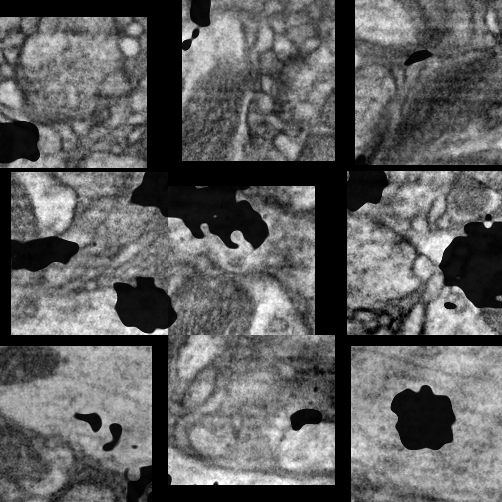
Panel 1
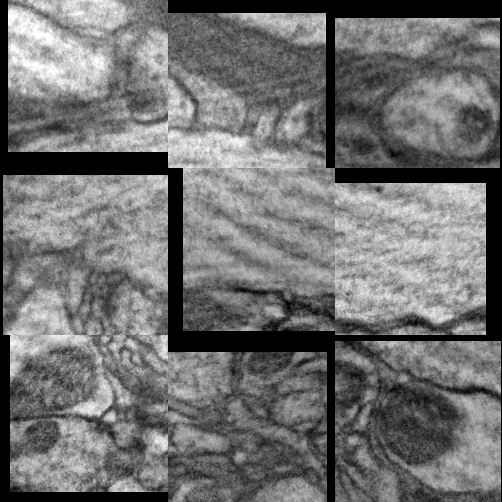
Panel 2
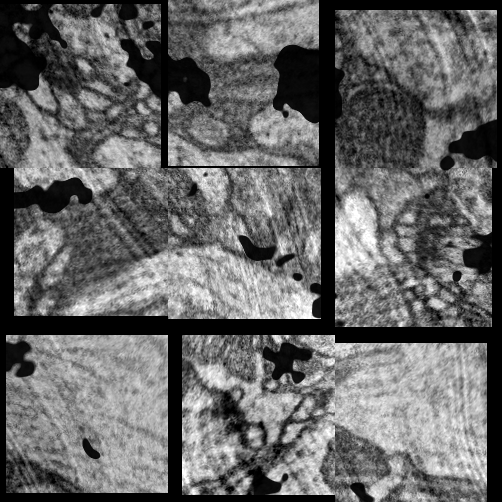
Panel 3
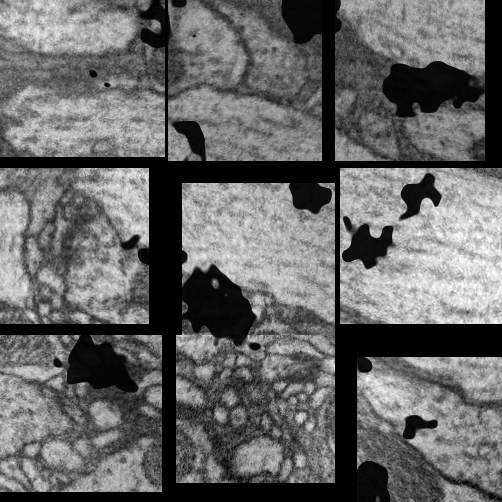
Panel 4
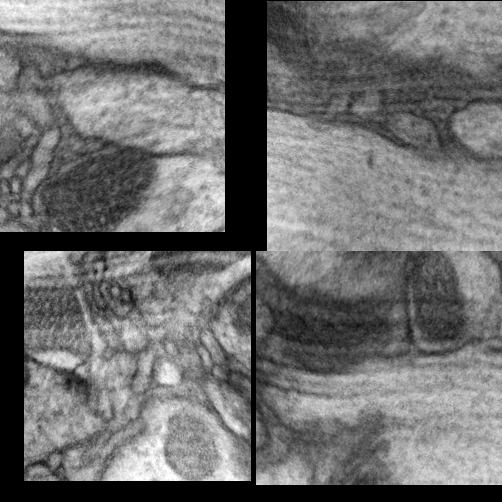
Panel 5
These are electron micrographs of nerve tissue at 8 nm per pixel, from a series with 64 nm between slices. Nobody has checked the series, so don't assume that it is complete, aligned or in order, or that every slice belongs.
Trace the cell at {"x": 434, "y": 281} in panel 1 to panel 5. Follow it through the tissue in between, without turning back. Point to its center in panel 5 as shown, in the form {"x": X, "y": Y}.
{"x": 34, "y": 277}

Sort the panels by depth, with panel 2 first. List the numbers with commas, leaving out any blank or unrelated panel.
2, 4, 5, 3, 1

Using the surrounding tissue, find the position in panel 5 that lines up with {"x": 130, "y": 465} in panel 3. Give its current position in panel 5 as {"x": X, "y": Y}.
{"x": 199, "y": 19}

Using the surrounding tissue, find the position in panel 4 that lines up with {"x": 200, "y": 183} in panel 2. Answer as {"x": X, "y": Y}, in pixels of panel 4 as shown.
{"x": 179, "y": 154}

